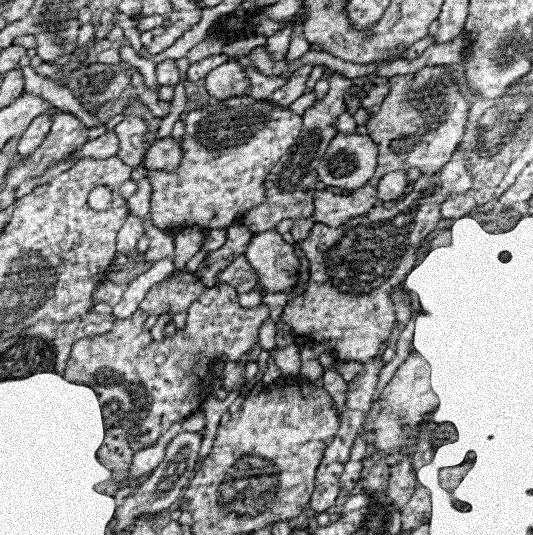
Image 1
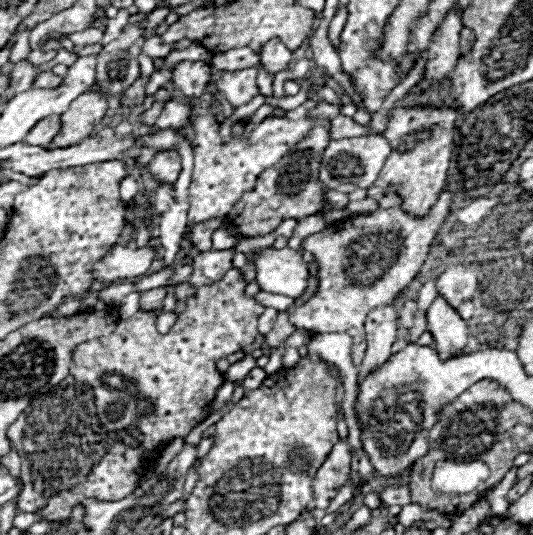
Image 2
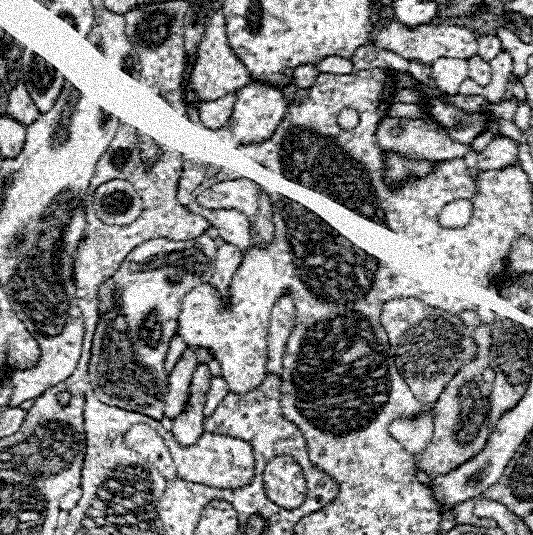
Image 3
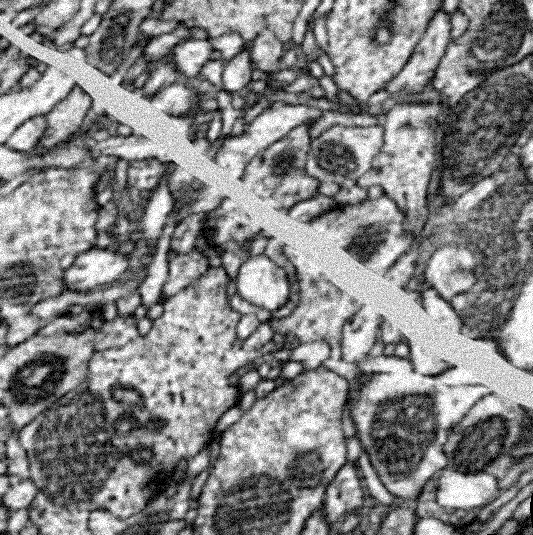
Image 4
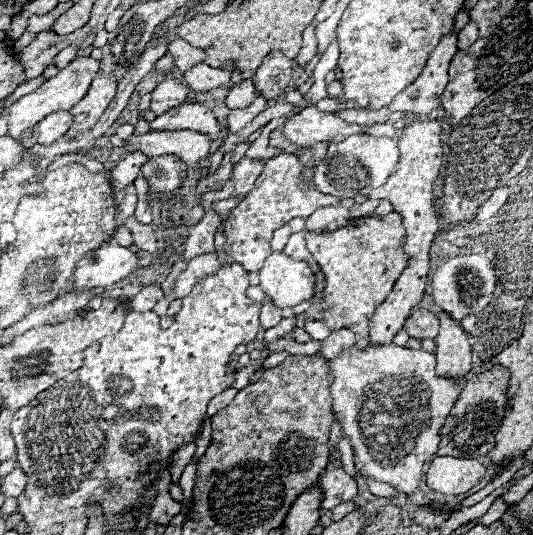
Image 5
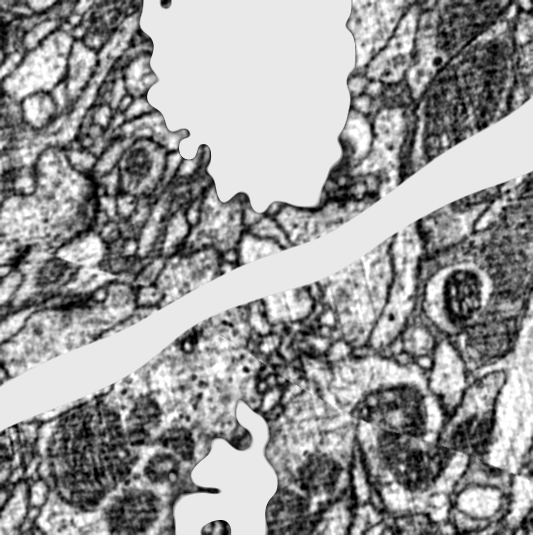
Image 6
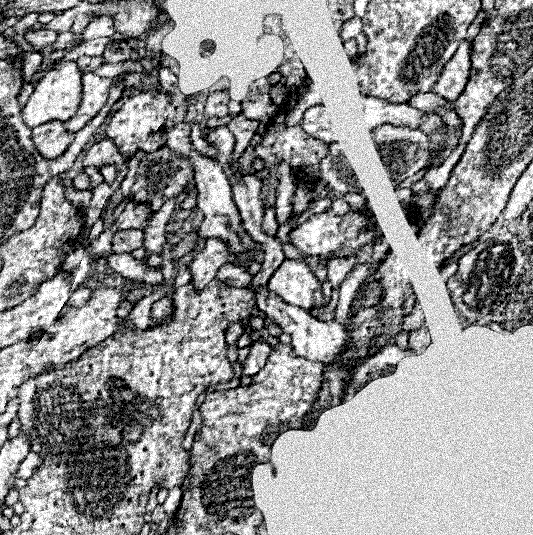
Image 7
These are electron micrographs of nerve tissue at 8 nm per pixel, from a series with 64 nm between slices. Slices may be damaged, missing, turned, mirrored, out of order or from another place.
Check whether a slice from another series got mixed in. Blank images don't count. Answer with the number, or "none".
3

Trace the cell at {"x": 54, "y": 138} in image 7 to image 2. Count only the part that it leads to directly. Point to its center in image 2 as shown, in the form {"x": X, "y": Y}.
{"x": 43, "y": 135}

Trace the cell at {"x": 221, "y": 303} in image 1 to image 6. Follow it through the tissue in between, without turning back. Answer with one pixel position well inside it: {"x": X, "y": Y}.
{"x": 96, "y": 455}

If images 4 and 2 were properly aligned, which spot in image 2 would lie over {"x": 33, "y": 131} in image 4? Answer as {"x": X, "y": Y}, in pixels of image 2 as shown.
{"x": 53, "y": 127}

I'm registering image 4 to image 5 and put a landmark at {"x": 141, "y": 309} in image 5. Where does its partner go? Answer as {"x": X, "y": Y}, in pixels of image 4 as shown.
{"x": 120, "y": 314}

